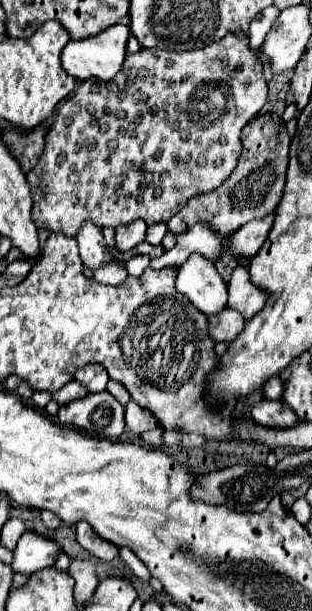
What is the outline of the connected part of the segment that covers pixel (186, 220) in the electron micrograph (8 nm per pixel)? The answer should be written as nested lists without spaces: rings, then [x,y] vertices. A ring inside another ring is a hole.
[[[266,112],[254,120],[250,120],[242,130],[242,156],[228,180],[220,184],[212,194],[194,196],[184,204],[184,208],[168,220],[168,230],[174,234],[182,234],[198,222],[208,224],[218,238],[228,238],[234,230],[244,226],[250,220],[264,218],[276,210],[282,200],[282,188],[286,180],[288,166],[288,146],[290,136],[282,118],[274,112]]]

